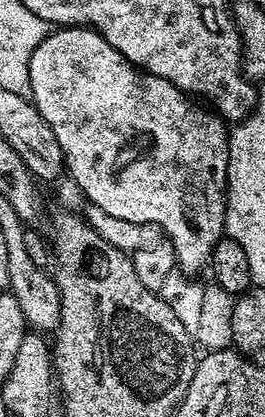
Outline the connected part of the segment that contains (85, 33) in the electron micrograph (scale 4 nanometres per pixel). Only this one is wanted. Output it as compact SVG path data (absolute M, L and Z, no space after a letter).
M66 25L54 29L47 34L44 41L32 53L30 62L30 95L35 107L52 125L56 133L56 141L60 141L60 149L66 155L66 165L69 178L74 180L79 192L89 202L100 205L104 213L112 213L112 217L124 217L124 221L137 223L155 223L160 225L165 238L174 242L174 251L178 254L178 263L186 273L198 271L207 266L210 255L218 240L223 238L226 222L226 170L228 169L228 153L230 152L230 136L225 122L213 110L205 111L193 103L195 100L182 91L174 83L162 79L159 75L151 75L149 71L141 70L129 63L103 35L85 25Z

